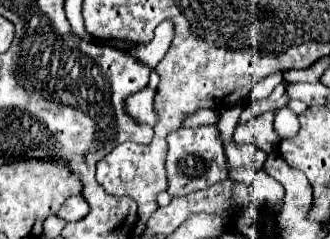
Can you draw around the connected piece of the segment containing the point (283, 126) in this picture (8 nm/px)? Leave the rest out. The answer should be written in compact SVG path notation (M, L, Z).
M280 108L274 116L274 130L280 138L292 138L298 132L298 116L288 108Z

